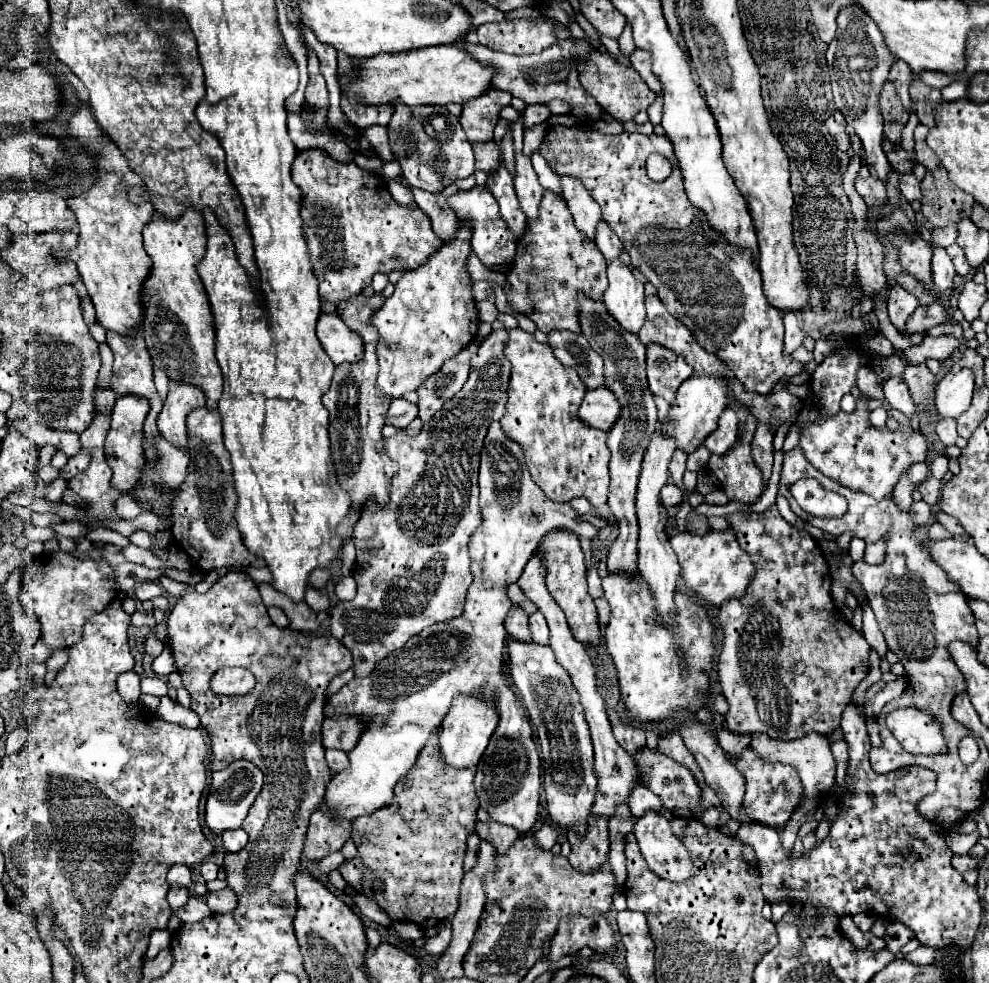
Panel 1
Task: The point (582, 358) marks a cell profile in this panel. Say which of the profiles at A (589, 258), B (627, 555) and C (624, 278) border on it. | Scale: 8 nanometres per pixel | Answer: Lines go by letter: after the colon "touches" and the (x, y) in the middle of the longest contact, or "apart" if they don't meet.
A: touches (565, 330)
B: touches (598, 353)
C: apart

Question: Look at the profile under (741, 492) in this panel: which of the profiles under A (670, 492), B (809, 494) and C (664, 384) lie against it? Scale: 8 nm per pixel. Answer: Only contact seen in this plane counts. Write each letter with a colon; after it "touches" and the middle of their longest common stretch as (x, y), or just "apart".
A: apart
B: apart
C: apart

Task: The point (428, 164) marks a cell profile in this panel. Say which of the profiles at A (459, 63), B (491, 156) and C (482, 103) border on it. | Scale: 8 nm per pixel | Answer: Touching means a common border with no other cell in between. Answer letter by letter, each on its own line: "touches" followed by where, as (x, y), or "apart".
A: touches (417, 105)
B: touches (474, 157)
C: touches (464, 132)

